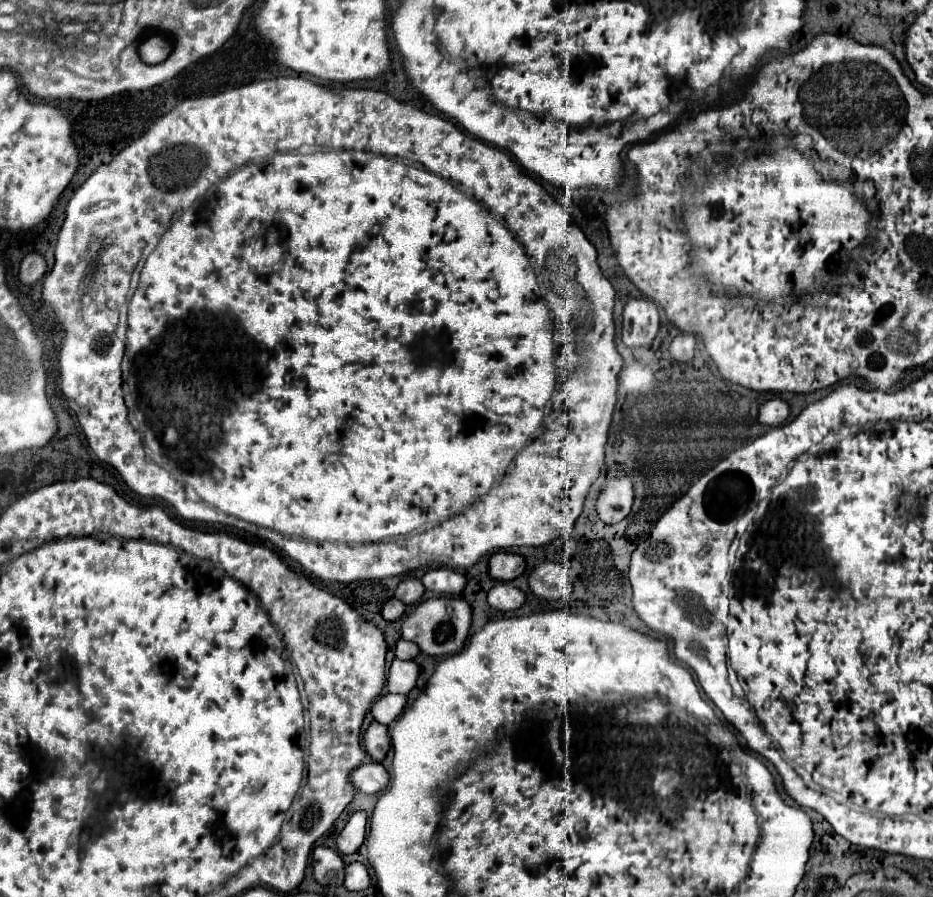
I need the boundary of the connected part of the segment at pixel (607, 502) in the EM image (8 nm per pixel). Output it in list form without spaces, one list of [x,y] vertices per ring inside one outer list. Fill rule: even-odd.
[[[620,474],[608,480],[598,498],[596,498],[596,510],[598,518],[606,524],[616,524],[624,520],[634,504],[634,482],[630,476]]]

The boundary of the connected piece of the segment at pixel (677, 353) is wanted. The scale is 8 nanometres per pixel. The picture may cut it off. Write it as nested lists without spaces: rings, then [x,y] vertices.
[[[678,334],[674,336],[672,340],[672,346],[670,346],[670,354],[680,360],[680,362],[686,362],[694,356],[694,346],[696,346],[696,336],[694,334]]]

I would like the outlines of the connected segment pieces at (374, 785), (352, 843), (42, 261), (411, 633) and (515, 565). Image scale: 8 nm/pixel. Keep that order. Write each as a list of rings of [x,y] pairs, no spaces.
[[[362,762],[354,772],[352,772],[352,784],[356,786],[356,790],[360,790],[362,794],[378,794],[382,790],[386,790],[390,782],[390,776],[386,772],[386,768],[378,762]]]
[[[356,812],[338,836],[338,850],[342,854],[354,854],[362,846],[364,836],[366,836],[366,814]]]
[[[30,252],[24,256],[20,264],[20,282],[24,286],[32,286],[46,274],[46,258],[38,252]]]
[[[448,596],[430,598],[430,600],[420,602],[412,612],[406,614],[406,618],[402,620],[402,638],[418,644],[418,648],[430,656],[454,654],[462,650],[468,638],[470,620],[472,620],[472,610],[466,600],[448,598]]]
[[[496,552],[492,554],[490,564],[488,564],[490,576],[496,580],[506,580],[506,582],[522,576],[524,568],[526,568],[524,558],[514,552]]]

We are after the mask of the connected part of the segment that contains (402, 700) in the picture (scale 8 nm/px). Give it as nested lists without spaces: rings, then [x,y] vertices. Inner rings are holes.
[[[400,694],[380,696],[372,706],[372,716],[376,722],[388,726],[400,716],[400,712],[404,710],[404,704],[406,704],[406,696],[400,696]]]

